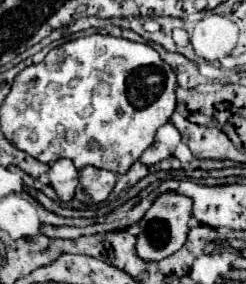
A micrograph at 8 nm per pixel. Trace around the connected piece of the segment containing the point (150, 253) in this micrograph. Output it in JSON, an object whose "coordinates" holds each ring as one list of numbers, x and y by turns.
{"coordinates":[[164,193,160,195,154,205,148,209,144,219,140,221,140,235,136,243,136,253,144,261,160,261,164,257,170,257,176,253,184,243,188,235,188,219,192,217,192,199,176,193]]}

